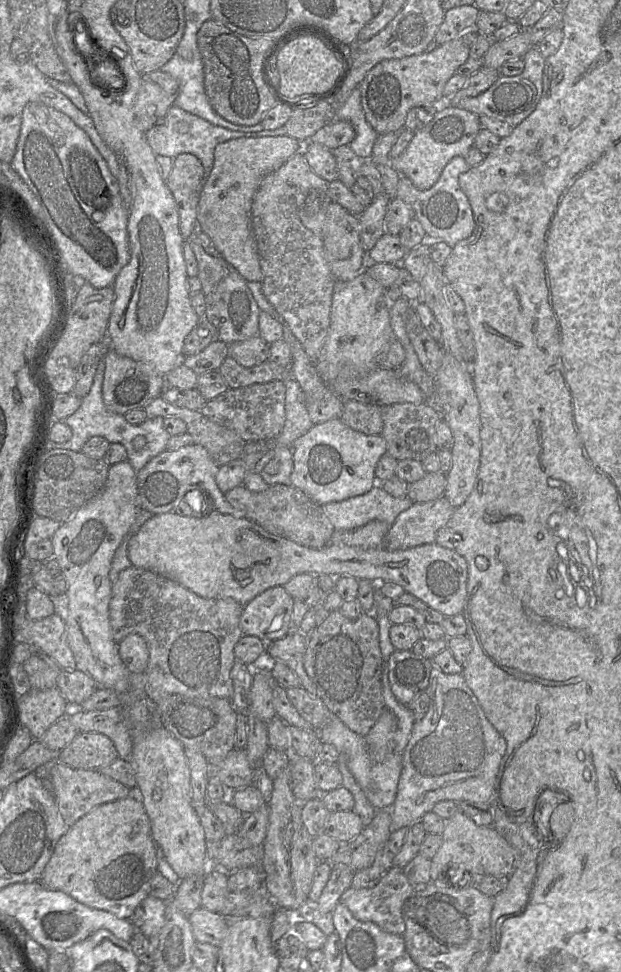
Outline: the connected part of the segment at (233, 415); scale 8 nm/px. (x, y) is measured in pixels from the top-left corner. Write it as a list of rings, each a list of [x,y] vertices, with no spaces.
[[[284,380],[230,389],[208,400],[200,411],[217,424],[236,432],[245,442],[273,442],[281,433],[285,422]]]

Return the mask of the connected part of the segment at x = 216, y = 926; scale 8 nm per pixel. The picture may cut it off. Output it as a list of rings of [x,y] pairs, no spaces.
[[[199,907],[188,918],[196,942],[220,946],[228,932],[226,919],[220,913]]]

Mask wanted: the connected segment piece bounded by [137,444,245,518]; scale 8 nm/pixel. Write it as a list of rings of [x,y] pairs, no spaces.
[[[191,444],[176,451],[166,449],[137,472],[139,508],[153,515],[167,513],[173,510],[186,493],[199,490],[210,499],[214,510],[218,513],[245,518],[241,511],[236,510],[226,501],[224,494],[218,488],[215,480],[218,470],[219,466],[200,445]]]

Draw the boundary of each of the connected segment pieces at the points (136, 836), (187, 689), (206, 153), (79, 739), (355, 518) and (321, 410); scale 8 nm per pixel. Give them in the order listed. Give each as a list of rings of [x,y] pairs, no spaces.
[[[134,788],[127,797],[102,804],[69,826],[39,881],[90,908],[131,920],[136,907],[149,895],[150,881],[157,871],[158,848],[138,789]]]
[[[130,566],[123,570],[112,585],[109,622],[113,640],[118,644],[129,634],[144,638],[149,651],[144,693],[151,703],[170,694],[189,697],[232,699],[231,669],[236,661],[234,647],[243,636],[239,627],[243,605],[231,598],[202,598],[180,584],[149,570]]]
[[[174,104],[168,109],[164,118],[159,120],[151,129],[145,133],[146,140],[156,156],[168,156],[174,159],[180,154],[193,154],[200,160],[206,176],[213,168],[214,149],[219,143],[240,137],[264,137],[282,135],[287,135],[285,126],[275,130],[262,130],[248,133],[229,130],[213,125],[198,116],[195,116],[179,107],[174,106]]]
[[[79,732],[74,740],[59,752],[58,762],[76,769],[99,770],[117,758],[115,746],[107,736],[97,732]]]
[[[376,484],[365,494],[330,502],[322,505],[322,509],[334,530],[351,530],[372,520],[391,525],[396,517],[412,504],[407,496],[395,498]]]
[[[295,343],[292,349],[289,375],[297,381],[302,391],[313,424],[339,418],[343,401],[326,387],[300,343]]]

